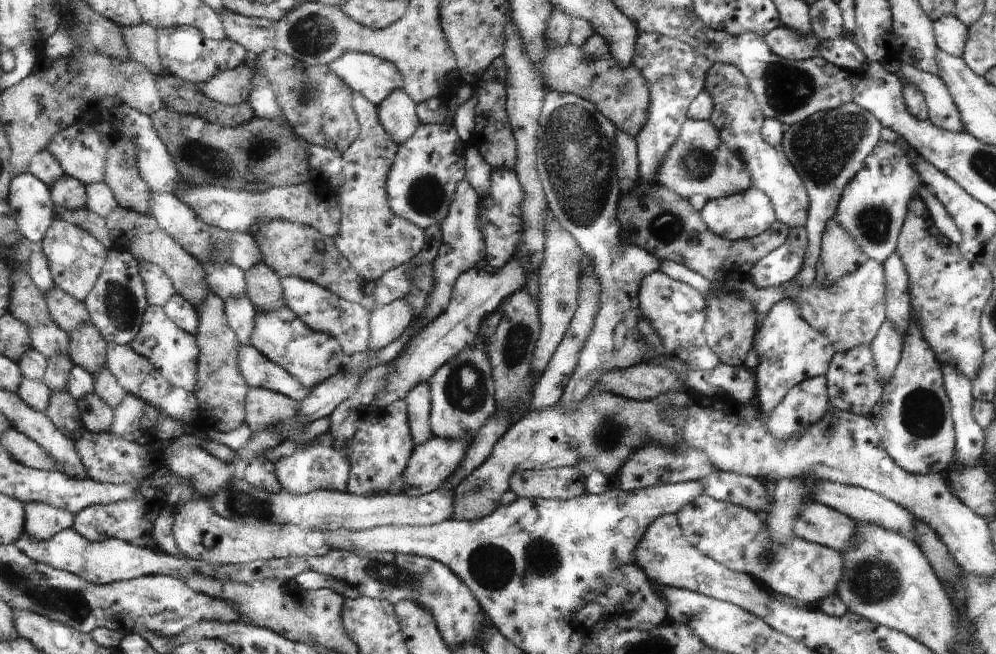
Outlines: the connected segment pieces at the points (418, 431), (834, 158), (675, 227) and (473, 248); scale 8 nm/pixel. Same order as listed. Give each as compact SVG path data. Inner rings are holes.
M422 382L406 395L408 403L409 427L412 431L413 441L416 446L425 444L433 437L432 424L429 418L432 416L432 390L428 382Z
M854 102L838 106L834 110L821 111L805 121L787 127L781 148L796 168L810 196L806 232L814 261L821 254L821 240L828 228L828 220L832 221L836 216L837 206L849 182L864 168L865 161L880 144L885 131L882 122L875 115Z
M639 180L638 183L627 191L621 191L620 204L617 205L617 218L620 220L622 233L627 235L631 244L638 245L646 252L653 254L659 261L674 261L678 264L694 270L708 278L708 280L718 280L718 282L728 282L728 280L738 280L738 278L748 278L750 268L766 256L770 250L776 250L780 244L785 244L789 240L789 234L793 230L784 223L776 222L764 233L757 237L736 241L734 244L728 238L714 234L705 221L701 218L701 212L694 208L688 198L674 194L658 182L647 182Z
M465 180L462 181L457 186L456 196L450 205L448 216L440 224L444 240L436 258L432 262L434 282L436 284L434 285L433 292L429 294L429 304L426 306L426 310L420 316L416 316L416 319L426 319L429 323L432 320L436 320L440 314L444 314L448 304L450 304L452 290L454 290L454 283L458 280L458 276L478 266L478 262L486 257L483 232L480 232L478 222L478 202L479 196L474 188Z

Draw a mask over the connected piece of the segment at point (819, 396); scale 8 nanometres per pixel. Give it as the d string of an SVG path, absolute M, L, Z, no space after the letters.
M826 376L810 378L790 390L788 398L769 414L769 429L778 440L802 438L828 414Z

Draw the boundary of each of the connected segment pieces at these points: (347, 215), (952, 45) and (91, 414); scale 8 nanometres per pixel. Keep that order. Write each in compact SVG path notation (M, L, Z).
M353 92L352 98L360 132L349 149L341 154L346 170L342 170L344 184L337 194L342 198L342 224L335 239L354 270L367 281L374 282L390 269L406 265L416 257L426 245L426 232L393 210L390 212L387 186L400 146L381 125L378 105L360 92Z
M946 14L940 20L934 21L933 32L936 35L939 50L954 56L963 56L968 40L968 28L956 15Z
M98 393L79 400L85 428L92 432L112 432L116 418L115 408Z

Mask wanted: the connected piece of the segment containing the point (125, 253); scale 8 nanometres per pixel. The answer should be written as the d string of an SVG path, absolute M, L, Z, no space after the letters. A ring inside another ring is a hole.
M114 248L109 252L109 262L96 288L85 300L93 315L94 324L108 339L109 344L130 346L134 344L144 324L144 315L150 306L146 282L140 270L141 261L130 250Z

